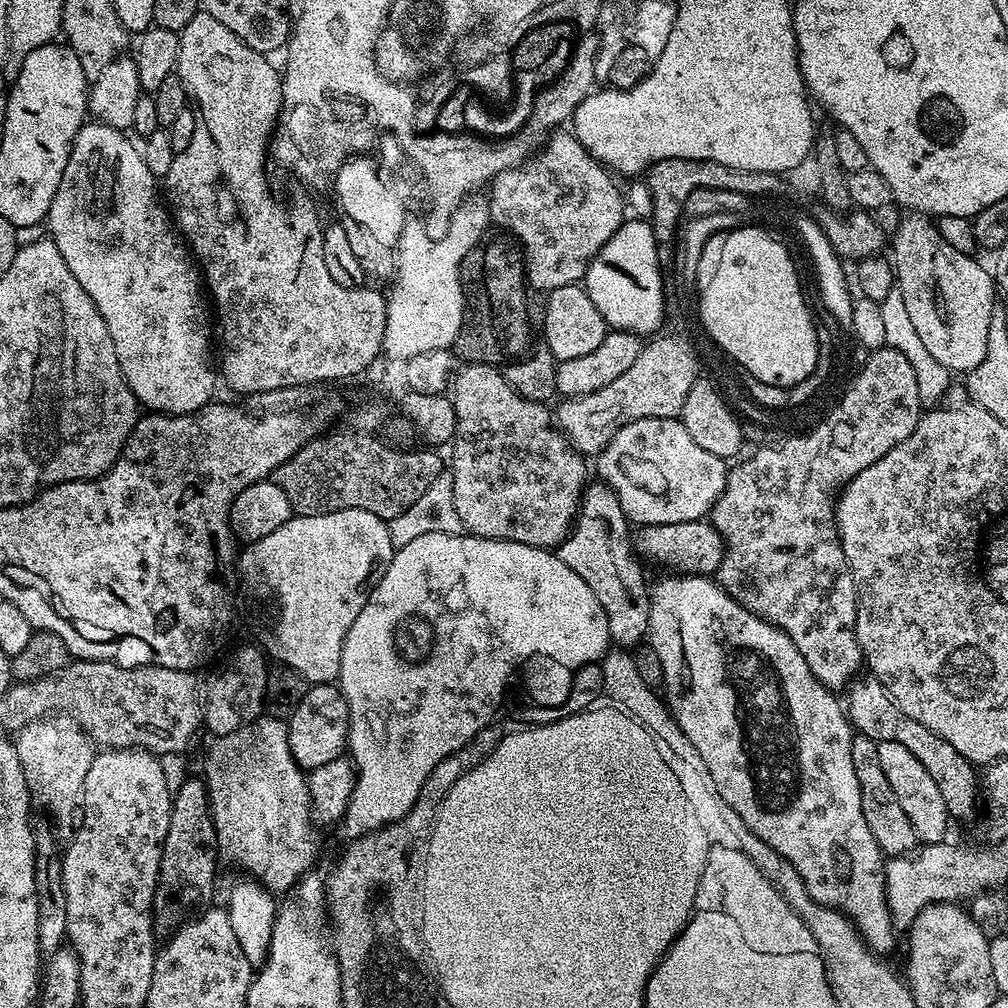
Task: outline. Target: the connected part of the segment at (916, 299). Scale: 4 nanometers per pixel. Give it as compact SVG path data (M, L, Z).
M908 216L897 226L893 236L891 233L890 263L895 271L895 283L906 302L906 310L926 350L930 350L931 356L942 362L949 373L967 374L987 358L992 314L998 308L998 285L991 271L984 276L988 268L980 272L984 264L976 268L946 262L943 241L931 219Z

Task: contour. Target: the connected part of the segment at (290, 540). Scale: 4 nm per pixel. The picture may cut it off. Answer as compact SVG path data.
M357 508L317 516L293 515L274 534L247 545L238 556L238 584L244 587L248 612L263 651L277 665L294 669L309 685L339 681L346 634L354 626L354 618L362 614L368 595L386 574L393 551L386 521Z

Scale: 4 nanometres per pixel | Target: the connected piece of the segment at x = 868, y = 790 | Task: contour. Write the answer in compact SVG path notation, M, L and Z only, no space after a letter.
M853 735L850 759L854 762L854 775L858 777L858 790L862 790L862 814L866 818L866 826L870 826L870 834L874 834L874 842L878 842L885 857L909 855L918 844L914 826L910 826L910 818L906 818L902 806L898 806L894 798L894 790L890 790L890 782L878 762L877 741Z

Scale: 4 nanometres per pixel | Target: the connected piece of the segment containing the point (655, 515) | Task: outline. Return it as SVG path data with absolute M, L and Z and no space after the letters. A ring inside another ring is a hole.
M638 418L622 426L595 457L599 479L610 486L633 525L677 524L707 517L726 486L729 465L725 457L702 450L679 418Z

